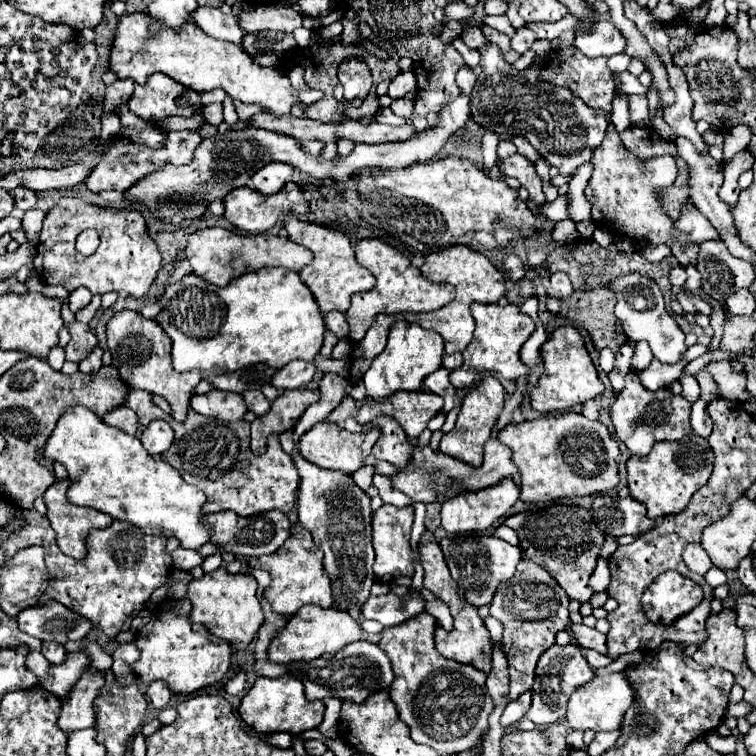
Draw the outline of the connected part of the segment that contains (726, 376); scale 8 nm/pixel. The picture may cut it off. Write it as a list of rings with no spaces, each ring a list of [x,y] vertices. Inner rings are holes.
[[[718,361],[706,365],[706,369],[712,373],[714,381],[720,387],[720,393],[724,399],[736,399],[736,401],[746,401],[748,391],[746,391],[746,373],[736,371],[732,367],[732,361]]]

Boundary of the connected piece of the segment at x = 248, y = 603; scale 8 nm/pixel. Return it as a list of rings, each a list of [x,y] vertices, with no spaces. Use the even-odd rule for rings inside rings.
[[[224,567],[206,573],[202,579],[192,579],[188,583],[188,595],[192,603],[190,621],[202,623],[212,635],[226,639],[234,649],[246,649],[264,623],[264,613],[256,597],[256,579],[250,573],[232,575]]]

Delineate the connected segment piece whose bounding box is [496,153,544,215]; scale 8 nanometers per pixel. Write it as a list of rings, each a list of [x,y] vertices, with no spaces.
[[[518,153],[512,157],[506,157],[506,159],[498,159],[496,165],[504,173],[504,177],[514,177],[520,181],[522,187],[528,189],[528,193],[530,193],[528,205],[536,215],[540,215],[538,205],[544,201],[544,193],[542,193],[542,181],[540,181],[534,165]]]

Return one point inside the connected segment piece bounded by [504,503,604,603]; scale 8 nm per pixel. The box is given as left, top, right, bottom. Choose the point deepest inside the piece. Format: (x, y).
(563, 539)

